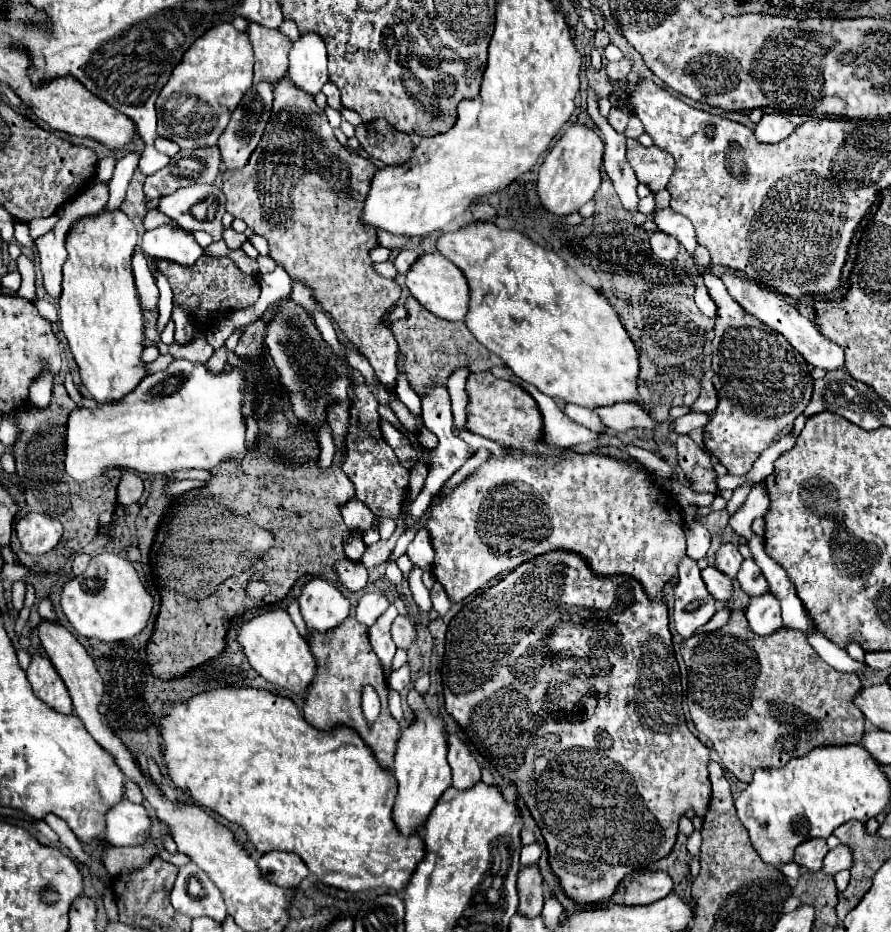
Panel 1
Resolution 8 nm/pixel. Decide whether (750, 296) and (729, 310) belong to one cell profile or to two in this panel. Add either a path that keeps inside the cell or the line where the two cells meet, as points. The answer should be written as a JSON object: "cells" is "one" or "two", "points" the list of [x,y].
{"cells":"two","points":[[708,270],[724,281],[730,296],[748,314],[759,318],[765,325],[777,330],[786,338]]}

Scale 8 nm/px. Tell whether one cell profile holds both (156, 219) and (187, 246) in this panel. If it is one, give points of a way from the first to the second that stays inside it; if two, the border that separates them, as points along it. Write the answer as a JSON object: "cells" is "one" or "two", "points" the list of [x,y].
{"cells":"two","points":[[146,230],[154,230],[154,228],[159,228],[162,225],[171,226],[171,228],[173,228],[174,230],[181,229]]}

